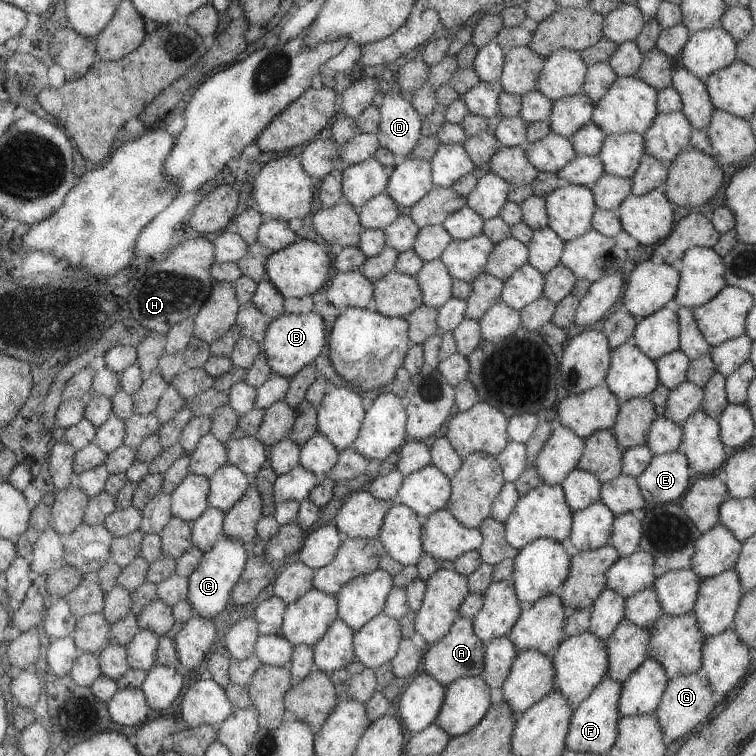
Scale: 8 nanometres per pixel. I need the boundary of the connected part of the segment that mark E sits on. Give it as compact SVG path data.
M679 451L655 455L636 480L647 508L677 502L691 483L687 459Z

